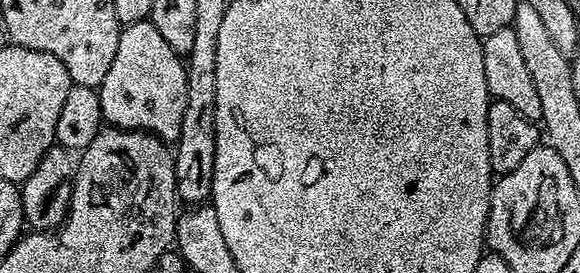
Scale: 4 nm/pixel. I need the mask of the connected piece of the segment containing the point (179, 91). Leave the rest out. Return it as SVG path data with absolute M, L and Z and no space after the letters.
M151 20L139 21L121 28L118 51L114 51L114 63L110 63L110 71L106 71L106 79L102 79L98 92L102 103L102 115L111 128L134 129L138 133L150 133L165 143L174 143L178 139L178 135L182 131L182 115L186 112L186 65L182 60L181 54L176 53L174 47L170 47L170 43L166 43L166 39L162 39L161 33L158 32L158 27L154 27Z

